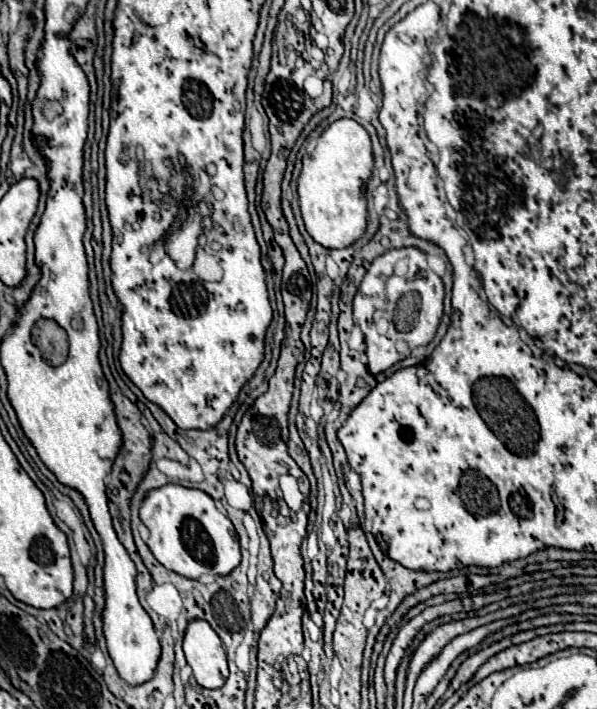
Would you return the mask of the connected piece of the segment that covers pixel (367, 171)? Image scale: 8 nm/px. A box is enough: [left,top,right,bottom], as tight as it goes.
[299,119,373,249]

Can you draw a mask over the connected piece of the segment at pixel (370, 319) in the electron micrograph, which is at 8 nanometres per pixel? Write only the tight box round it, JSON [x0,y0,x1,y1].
[353,247,443,375]

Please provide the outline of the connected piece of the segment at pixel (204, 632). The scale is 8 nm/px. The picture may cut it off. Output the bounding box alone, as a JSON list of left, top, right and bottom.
[183,619,229,689]

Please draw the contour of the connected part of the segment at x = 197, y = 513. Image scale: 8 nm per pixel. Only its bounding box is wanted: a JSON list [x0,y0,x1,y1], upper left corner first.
[139,483,241,579]

